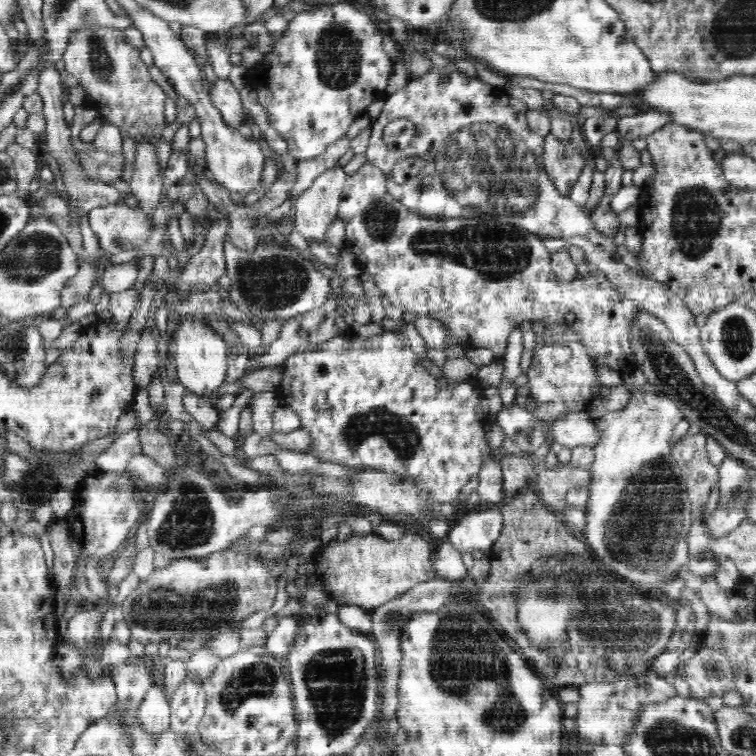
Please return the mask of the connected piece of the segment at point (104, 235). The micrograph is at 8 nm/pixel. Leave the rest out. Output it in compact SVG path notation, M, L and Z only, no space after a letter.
M118 202L108 206L98 206L98 208L92 208L88 212L89 224L98 238L100 247L105 252L110 252L110 256L117 255L118 252L134 251L134 248L138 248L138 256L140 254L152 254L152 256L166 254L168 256L170 252L174 252L175 248L172 248L168 234L162 228L152 232L150 218L138 214L136 209L137 207L131 208L124 202Z

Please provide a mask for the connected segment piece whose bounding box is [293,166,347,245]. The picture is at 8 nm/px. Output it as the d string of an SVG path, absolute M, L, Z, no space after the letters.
M340 166L326 170L296 198L293 204L295 227L306 241L326 245L326 229L338 217L346 176Z

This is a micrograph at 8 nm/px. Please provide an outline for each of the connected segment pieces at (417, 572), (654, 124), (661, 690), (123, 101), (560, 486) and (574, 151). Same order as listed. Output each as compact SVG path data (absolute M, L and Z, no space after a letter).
M368 533L366 535L353 535L345 540L340 542L338 540L328 543L327 545L322 545L321 549L315 549L308 554L309 560L314 563L315 576L321 580L321 583L324 585L325 594L329 598L333 598L340 607L342 606L361 606L364 610L372 611L375 608L386 604L388 601L392 601L393 598L400 597L401 594L404 594L410 590L413 586L416 586L418 583L430 580L430 579L445 579L445 578L435 578L433 575L433 570L431 569L431 564L434 561L438 561L438 551L434 553L434 542L430 542L428 538L421 538L418 534L404 534L402 538L396 540L390 540L390 538L382 538L374 533Z
M659 110L643 111L633 116L625 116L617 120L616 131L620 144L631 144L636 138L644 138L657 128L664 126L669 120L667 112Z
M646 671L634 678L616 682L595 682L579 686L577 702L578 744L624 745L638 724L641 708L650 703L662 702L678 696L674 685L654 671Z
M97 23L72 30L70 36L63 61L67 74L72 74L86 91L82 105L103 114L105 120L118 128L122 137L132 138L136 147L142 136L147 136L151 144L160 142L167 123L164 116L166 95L150 76L148 65L142 64L140 49L126 44L122 38L124 34L117 27L98 26Z
M558 464L554 469L542 468L531 482L537 487L541 501L546 503L550 510L563 511L568 506L568 488L588 486L591 478L592 474L586 467Z
M548 134L544 137L542 158L544 168L558 192L569 196L570 189L585 168L585 157L577 148L577 143L573 139L562 142L553 134Z

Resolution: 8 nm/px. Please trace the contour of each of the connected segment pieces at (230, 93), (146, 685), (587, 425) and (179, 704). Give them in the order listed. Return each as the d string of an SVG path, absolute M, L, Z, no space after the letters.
M217 78L215 85L209 92L209 97L213 105L220 111L225 122L228 122L230 126L234 126L238 130L245 129L240 93L236 91L229 79L220 80Z
M119 663L111 670L109 677L115 684L117 704L127 710L136 710L153 684L150 674L140 664Z
M583 411L570 413L566 416L560 416L552 425L549 426L549 436L553 438L552 444L559 447L567 446L574 448L575 446L592 447L598 442L599 432L595 425L595 419L588 418Z
M188 680L184 682L169 697L171 703L172 732L180 737L191 736L198 731L204 710L206 708L206 693L204 680Z

